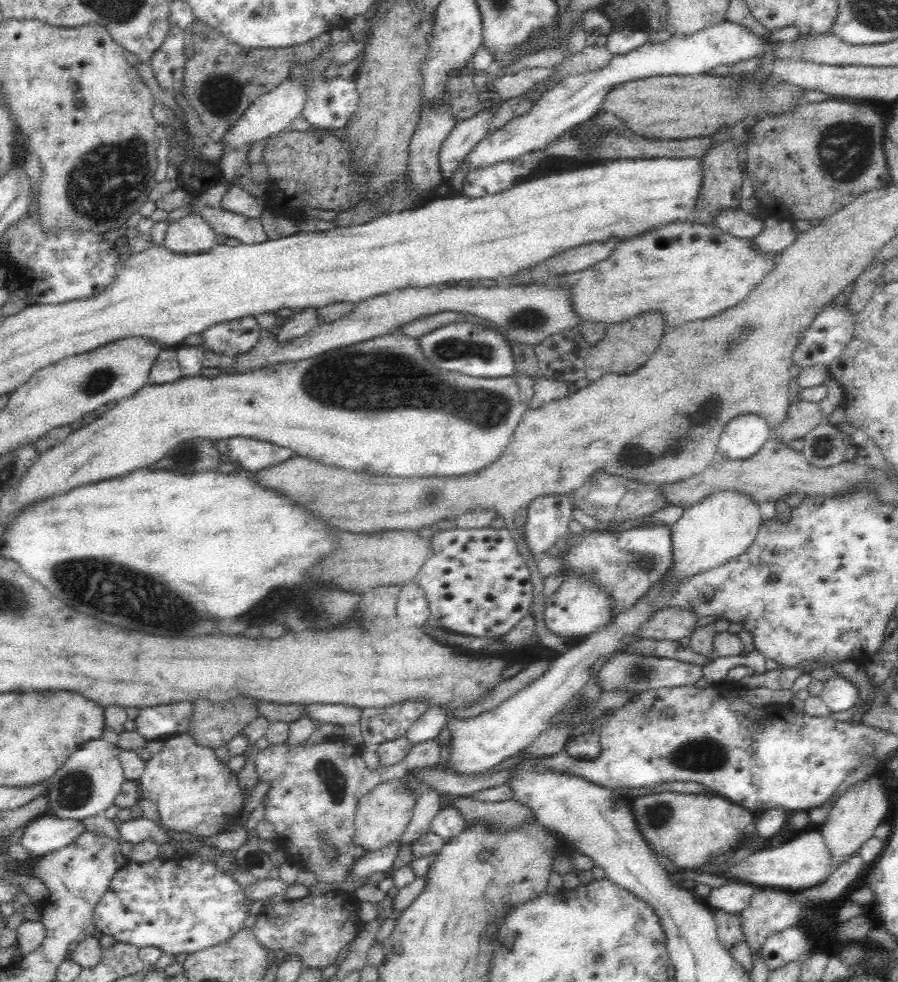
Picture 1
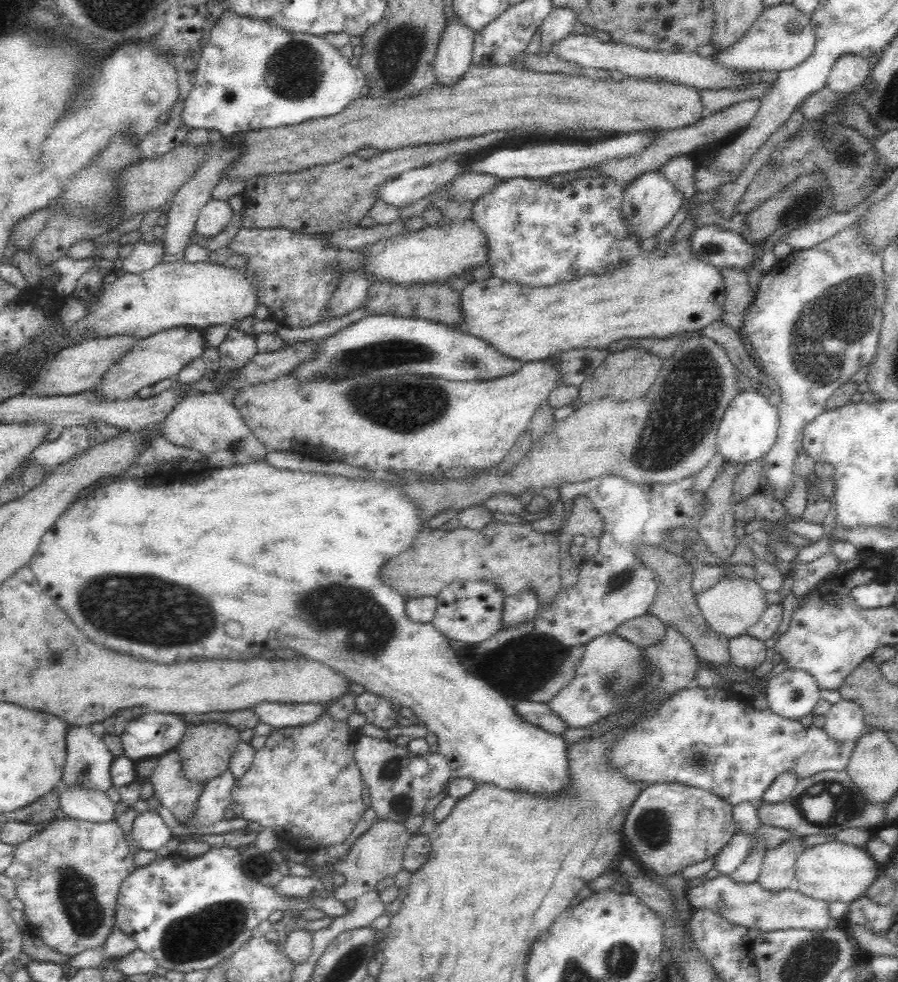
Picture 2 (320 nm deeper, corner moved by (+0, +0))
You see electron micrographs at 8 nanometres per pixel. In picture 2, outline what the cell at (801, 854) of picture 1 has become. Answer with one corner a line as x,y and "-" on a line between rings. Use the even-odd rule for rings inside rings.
842,841
828,842
807,848
796,861
797,891
818,900
847,902
862,898
880,876
878,863
865,847
856,847

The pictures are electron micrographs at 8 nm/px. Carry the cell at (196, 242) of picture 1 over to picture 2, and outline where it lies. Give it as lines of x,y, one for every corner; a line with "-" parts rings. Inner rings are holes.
211,198
200,210
195,232
206,238
216,237
232,221
234,214
228,201

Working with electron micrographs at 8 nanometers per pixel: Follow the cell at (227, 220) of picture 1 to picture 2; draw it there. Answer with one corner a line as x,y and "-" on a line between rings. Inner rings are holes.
241,228
230,241
229,247
238,255
244,255
244,273
252,279
256,289
256,301
264,304
269,312
269,320
282,327
309,327
324,320
330,320
327,306
341,281
340,254
344,251
331,246
331,232
308,234
294,232
288,228

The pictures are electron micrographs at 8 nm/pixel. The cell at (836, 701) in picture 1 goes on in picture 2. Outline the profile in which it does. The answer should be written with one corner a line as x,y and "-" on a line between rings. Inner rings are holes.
842,699
834,704
824,717
822,729
834,743
854,743
866,730
864,711
850,700

